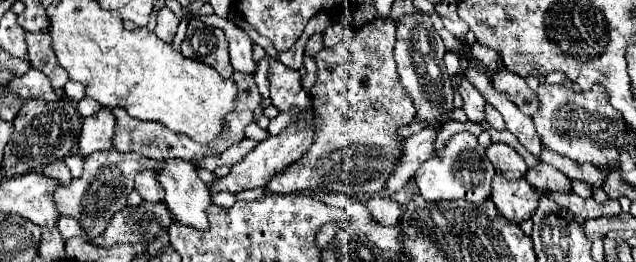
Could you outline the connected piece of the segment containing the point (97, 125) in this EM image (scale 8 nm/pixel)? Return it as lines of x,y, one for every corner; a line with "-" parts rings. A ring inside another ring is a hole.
108,108
96,112
94,116
88,116
84,120
84,126
78,138
80,154
88,156
96,150
110,150
112,136
114,136
114,116

